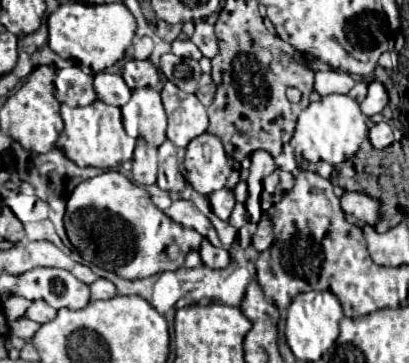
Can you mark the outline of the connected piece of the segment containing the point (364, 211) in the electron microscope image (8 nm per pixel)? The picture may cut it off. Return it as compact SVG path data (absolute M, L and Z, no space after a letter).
M345 192L341 196L341 208L345 212L347 222L355 224L355 226L377 226L377 222L381 220L381 210L377 210L377 202L373 202L373 198L365 198L365 194L353 194L353 192Z

